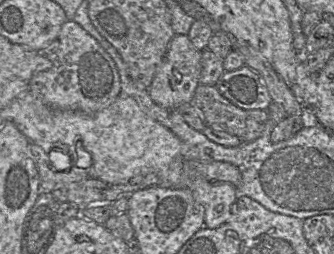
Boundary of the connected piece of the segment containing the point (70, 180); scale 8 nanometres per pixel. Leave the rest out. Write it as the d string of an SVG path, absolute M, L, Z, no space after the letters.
M30 143L30 151L35 160L42 191L58 194L70 184L81 182L87 178L88 171L74 164L74 155L69 155L71 166L66 170L58 170L51 163L48 153L39 145Z

